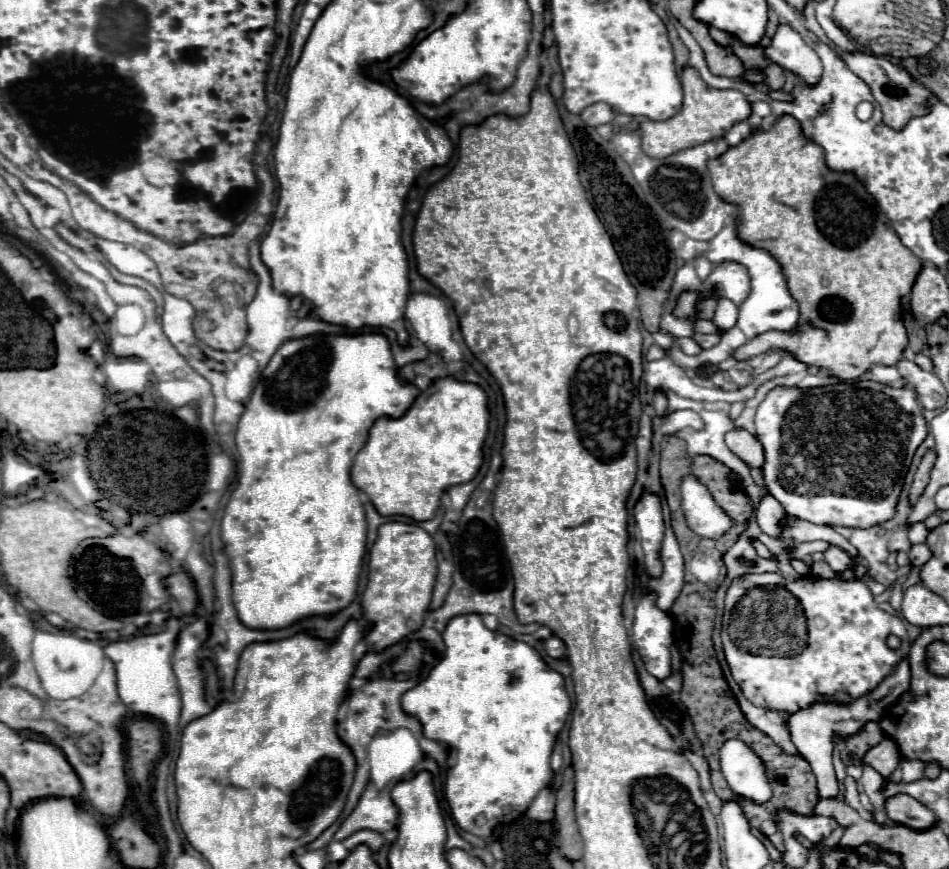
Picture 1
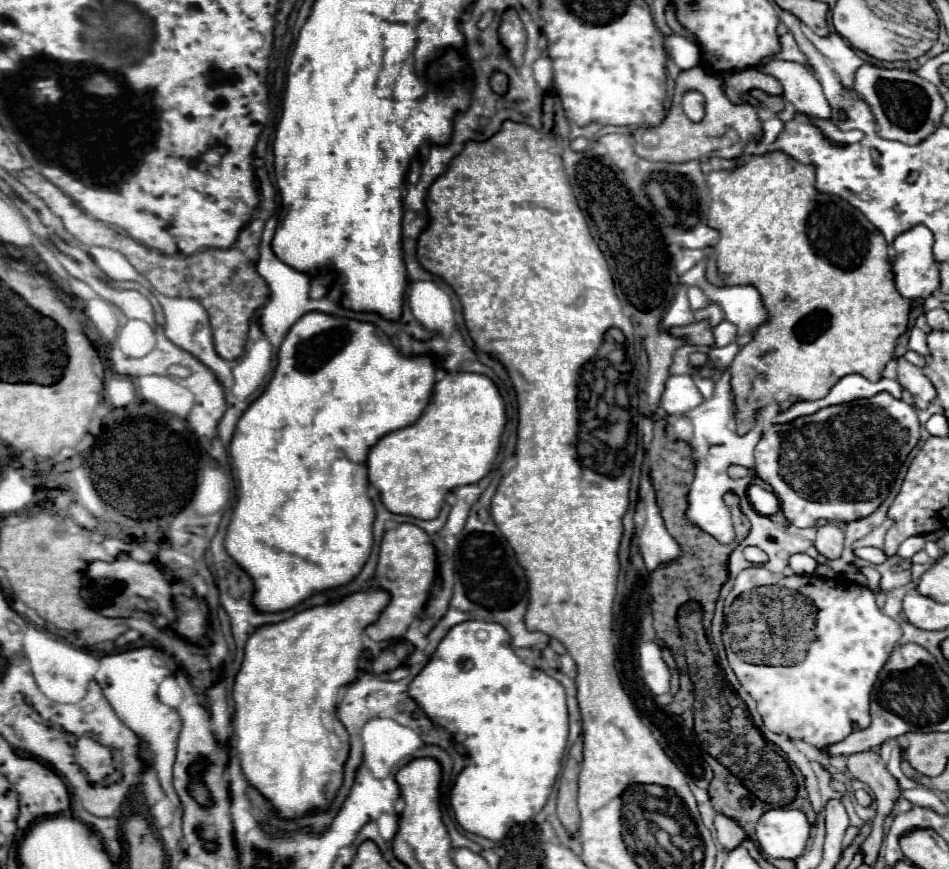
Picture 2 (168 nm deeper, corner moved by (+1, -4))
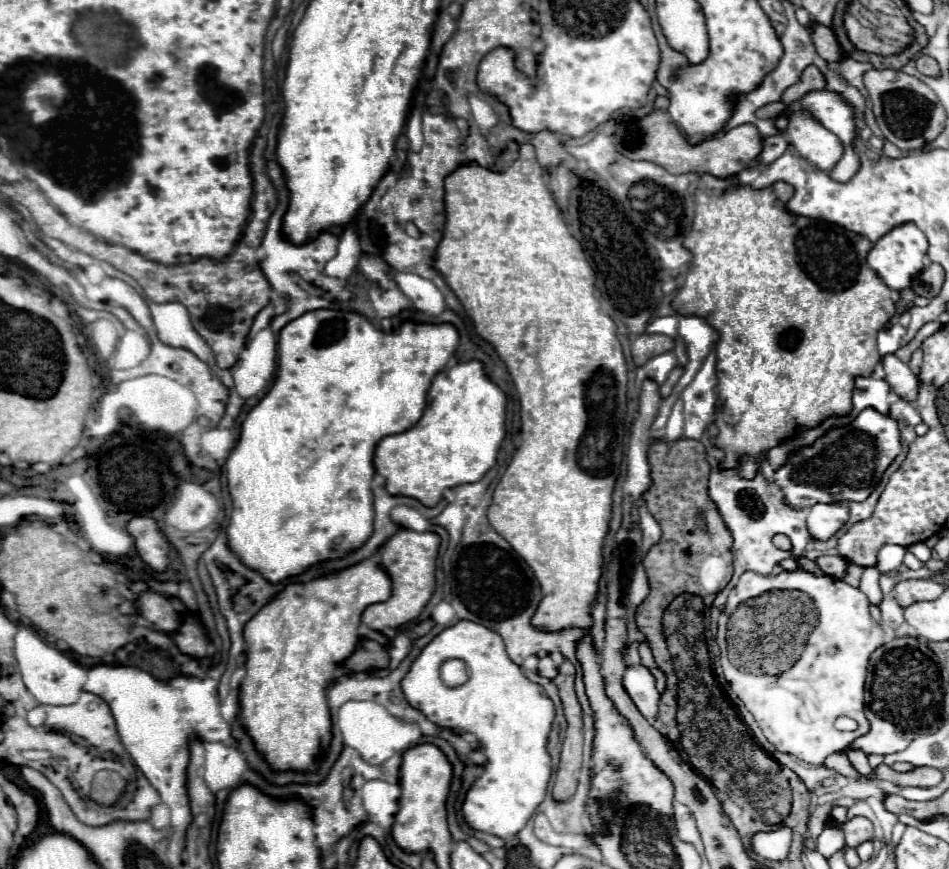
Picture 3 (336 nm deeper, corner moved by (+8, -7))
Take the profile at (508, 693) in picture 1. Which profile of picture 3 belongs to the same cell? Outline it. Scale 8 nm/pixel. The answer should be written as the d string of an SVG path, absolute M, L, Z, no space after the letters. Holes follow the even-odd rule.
M458 621L456 625L444 629L440 635L436 635L416 657L416 661L410 665L410 671L402 679L402 691L406 701L420 709L432 723L440 727L450 729L464 729L478 737L482 751L488 757L488 763L484 765L484 773L476 779L476 783L466 793L462 813L464 819L472 829L510 839L514 837L532 817L536 807L544 801L546 787L552 775L552 761L546 751L548 735L554 721L554 705L544 693L544 689L532 681L528 681L522 673L522 669L512 663L506 655L506 647L502 637L486 629L484 625L478 625L474 621ZM448 659L462 659L466 663L468 681L460 687L446 687L440 681L440 665Z

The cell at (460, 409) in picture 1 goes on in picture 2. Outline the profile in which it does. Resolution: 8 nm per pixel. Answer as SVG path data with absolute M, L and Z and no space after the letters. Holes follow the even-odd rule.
M457 372L445 374L433 388L429 406L411 426L385 434L367 456L369 484L379 492L383 506L393 514L405 514L419 520L435 520L445 494L451 488L479 482L493 466L505 428L505 404L497 386L483 374Z

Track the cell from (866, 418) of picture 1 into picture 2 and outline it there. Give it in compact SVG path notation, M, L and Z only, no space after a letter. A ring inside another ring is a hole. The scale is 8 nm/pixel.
M875 394L873 398L859 398L859 400L853 400L853 402L845 402L845 404L837 404L837 406L827 406L827 408L821 408L819 412L815 414L809 414L809 416L801 416L801 418L795 418L793 422L787 422L787 424L773 424L769 430L765 430L759 438L759 444L755 446L755 472L757 472L757 478L761 482L765 482L767 486L773 488L779 504L781 504L781 510L785 512L789 524L793 526L801 526L801 528L807 528L807 526L817 526L817 520L833 520L833 522L851 522L851 520L861 520L861 518L867 518L871 516L879 506L881 502L887 498L897 474L899 474L899 468L903 466L907 454L917 446L919 442L919 420L917 420L917 408L903 402L903 400L897 400L893 398L891 394Z

